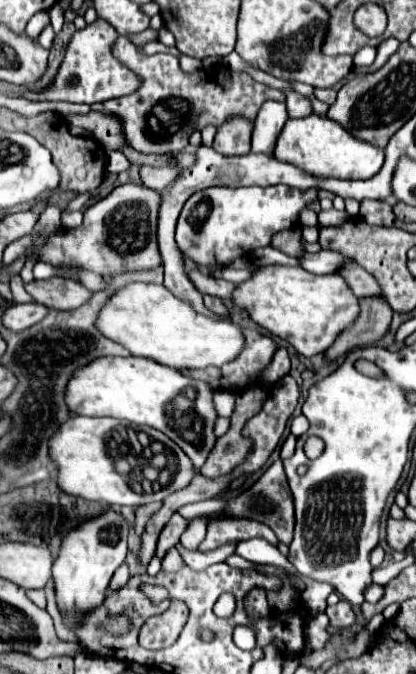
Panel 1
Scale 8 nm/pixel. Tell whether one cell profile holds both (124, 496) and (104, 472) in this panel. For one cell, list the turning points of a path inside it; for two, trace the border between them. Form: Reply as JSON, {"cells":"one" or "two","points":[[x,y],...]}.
{"cells":"one","points":[[109,488]]}

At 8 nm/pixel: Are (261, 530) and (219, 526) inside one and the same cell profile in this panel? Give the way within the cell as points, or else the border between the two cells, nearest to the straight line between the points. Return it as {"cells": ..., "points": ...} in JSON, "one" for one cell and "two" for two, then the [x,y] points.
{"cells":"one","points":[[229,525]]}

